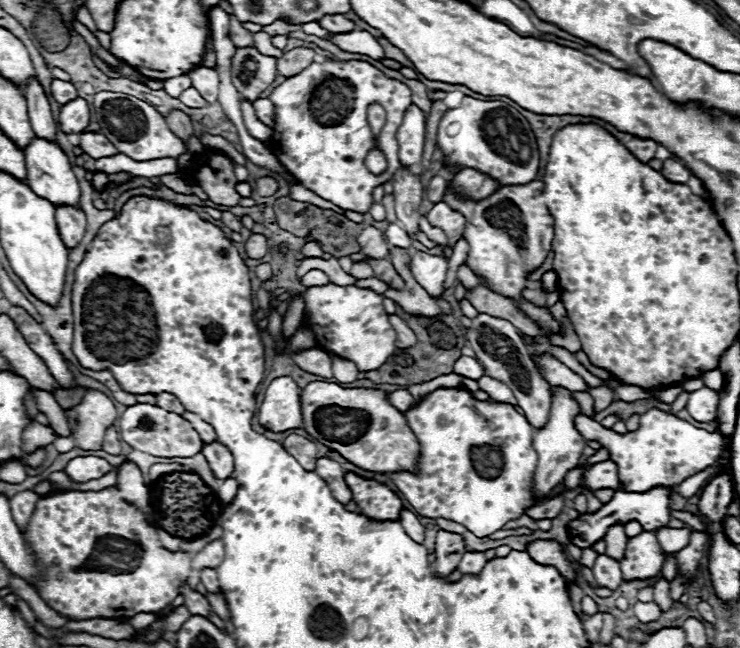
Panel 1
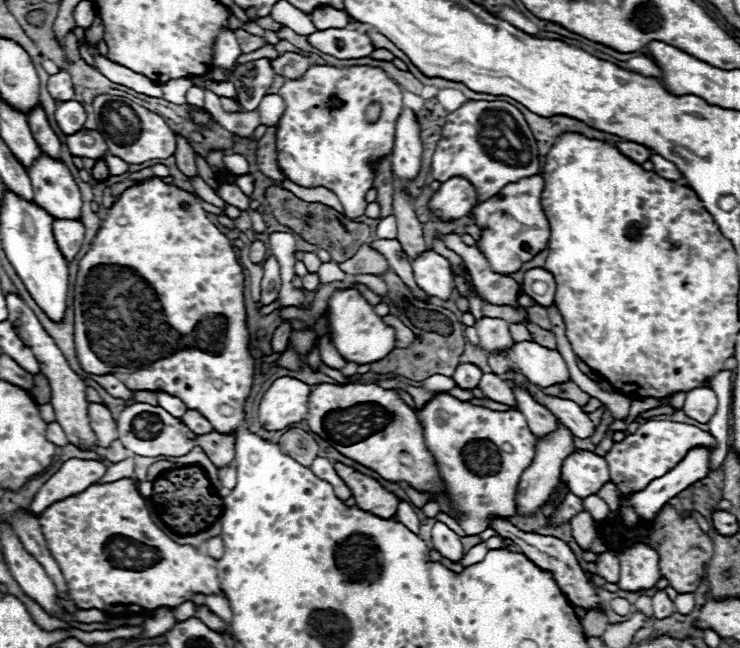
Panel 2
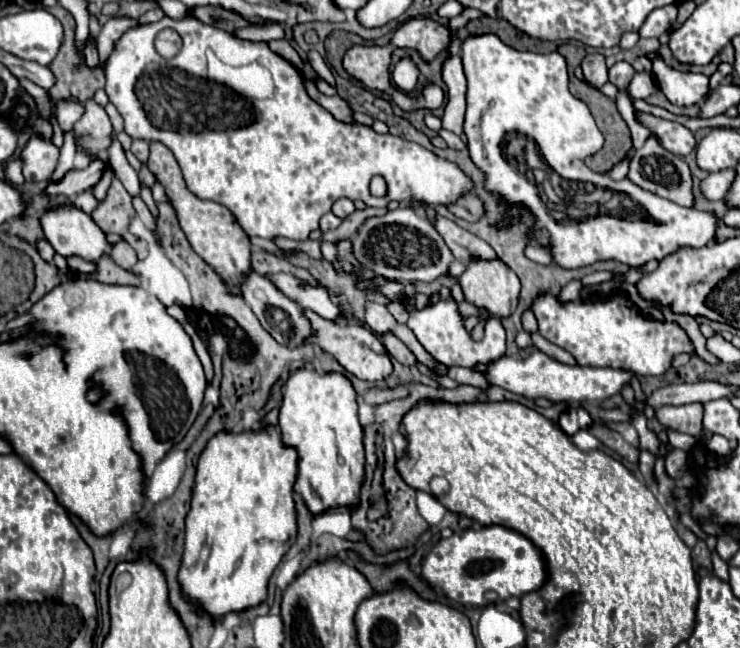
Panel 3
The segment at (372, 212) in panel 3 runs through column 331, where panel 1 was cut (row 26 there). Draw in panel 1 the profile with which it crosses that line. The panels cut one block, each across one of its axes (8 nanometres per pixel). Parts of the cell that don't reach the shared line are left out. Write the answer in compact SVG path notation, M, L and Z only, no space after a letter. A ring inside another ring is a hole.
M230 16L230 36L232 36L232 40L234 40L236 46L254 46L252 32L244 30L242 24L234 16Z

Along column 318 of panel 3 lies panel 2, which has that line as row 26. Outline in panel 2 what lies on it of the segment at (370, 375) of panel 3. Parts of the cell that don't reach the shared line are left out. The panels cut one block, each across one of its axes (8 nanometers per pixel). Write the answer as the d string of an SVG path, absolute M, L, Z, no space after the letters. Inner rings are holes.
M322 6L322 8L314 10L314 14L310 14L310 18L318 30L346 28L348 26L348 14L342 10L334 10L330 6Z

